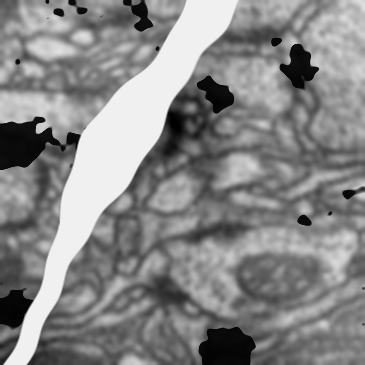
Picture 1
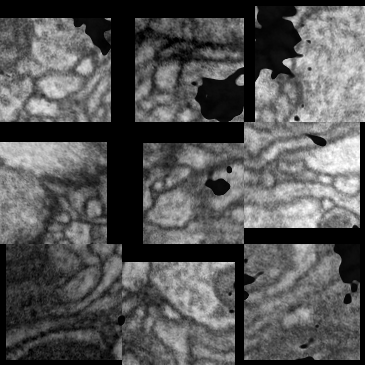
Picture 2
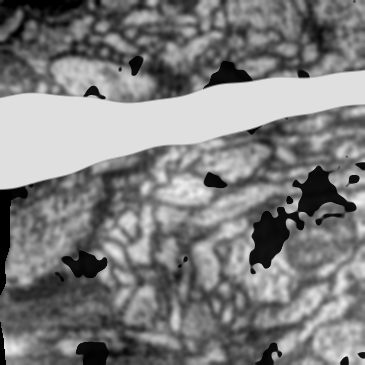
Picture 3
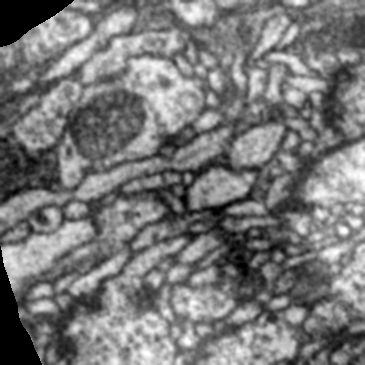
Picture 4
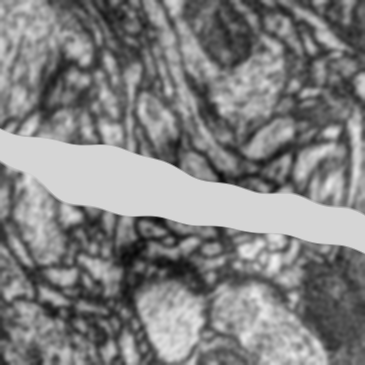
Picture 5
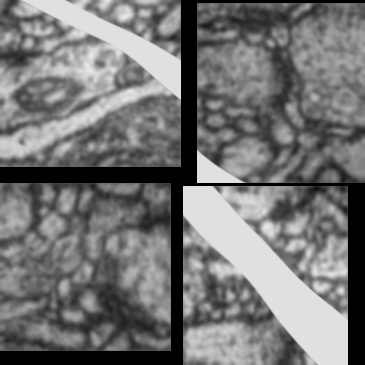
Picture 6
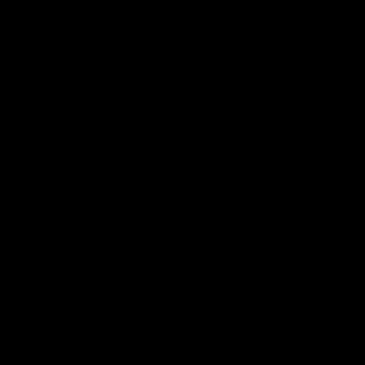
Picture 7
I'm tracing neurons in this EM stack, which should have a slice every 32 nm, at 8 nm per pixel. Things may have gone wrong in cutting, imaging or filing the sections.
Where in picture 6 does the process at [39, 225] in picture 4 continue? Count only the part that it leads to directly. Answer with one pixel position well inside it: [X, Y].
[169, 26]

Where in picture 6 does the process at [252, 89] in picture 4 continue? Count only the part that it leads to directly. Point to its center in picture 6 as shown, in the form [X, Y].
[84, 277]

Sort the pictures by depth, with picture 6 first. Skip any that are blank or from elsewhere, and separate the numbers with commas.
6, 1, 2, 5, 3, 4

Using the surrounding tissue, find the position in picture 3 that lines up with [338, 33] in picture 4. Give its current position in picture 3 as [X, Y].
[73, 289]

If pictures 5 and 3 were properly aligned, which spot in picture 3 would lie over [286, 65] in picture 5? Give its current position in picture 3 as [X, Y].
[266, 304]

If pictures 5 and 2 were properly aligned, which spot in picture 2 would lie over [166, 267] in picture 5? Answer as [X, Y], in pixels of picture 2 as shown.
[95, 170]

